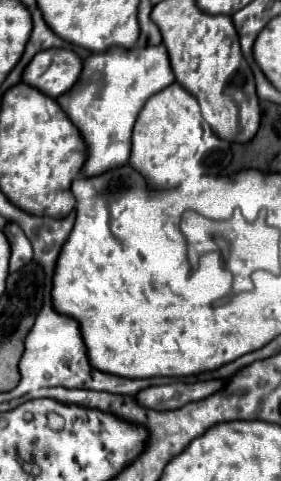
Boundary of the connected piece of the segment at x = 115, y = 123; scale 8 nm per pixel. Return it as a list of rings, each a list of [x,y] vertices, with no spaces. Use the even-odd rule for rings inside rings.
[[[163,44],[147,46],[147,48],[111,48],[111,96],[97,96],[97,88],[91,86],[89,90],[81,92],[79,96],[73,96],[73,110],[67,112],[71,122],[81,132],[85,144],[87,144],[87,160],[81,168],[81,174],[87,178],[105,174],[107,170],[121,168],[129,162],[131,156],[131,134],[135,120],[145,106],[145,102],[157,94],[159,90],[167,88],[175,82],[167,48]],[[95,108],[95,110],[93,110]]]

